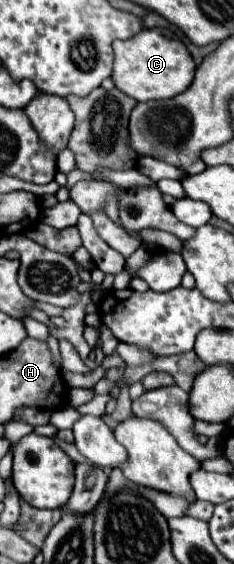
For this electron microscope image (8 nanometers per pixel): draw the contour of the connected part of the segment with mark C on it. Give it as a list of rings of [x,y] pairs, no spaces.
[[[143,29],[139,35],[113,43],[113,73],[111,79],[119,91],[133,97],[135,101],[159,101],[171,99],[183,93],[195,75],[195,63],[179,39],[167,39],[159,29]]]

